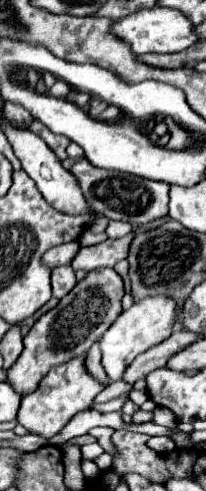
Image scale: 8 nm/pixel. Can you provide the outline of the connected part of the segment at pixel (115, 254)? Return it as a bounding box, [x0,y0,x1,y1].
[71,233,133,271]

